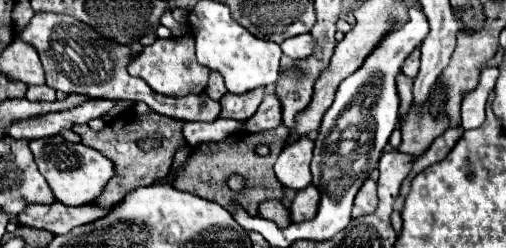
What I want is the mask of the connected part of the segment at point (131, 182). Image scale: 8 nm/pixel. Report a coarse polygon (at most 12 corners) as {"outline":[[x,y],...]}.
{"outline":[[150,108],[82,142],[116,166],[96,204],[114,206],[172,168],[182,124]]}

